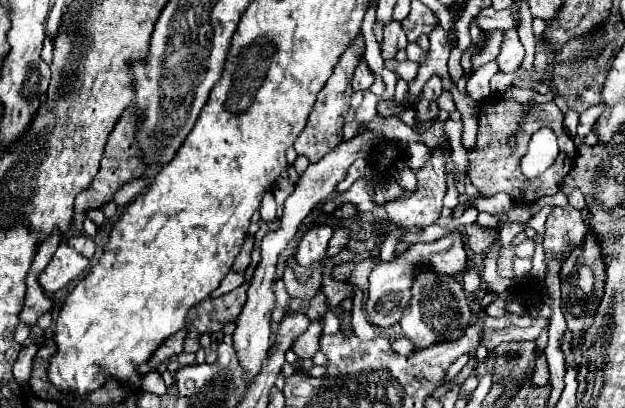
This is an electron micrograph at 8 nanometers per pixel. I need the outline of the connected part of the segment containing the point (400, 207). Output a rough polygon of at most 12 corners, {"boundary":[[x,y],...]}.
{"boundary":[[435,150],[417,172],[419,188],[383,204],[397,228],[423,228],[441,218],[445,162]]}

